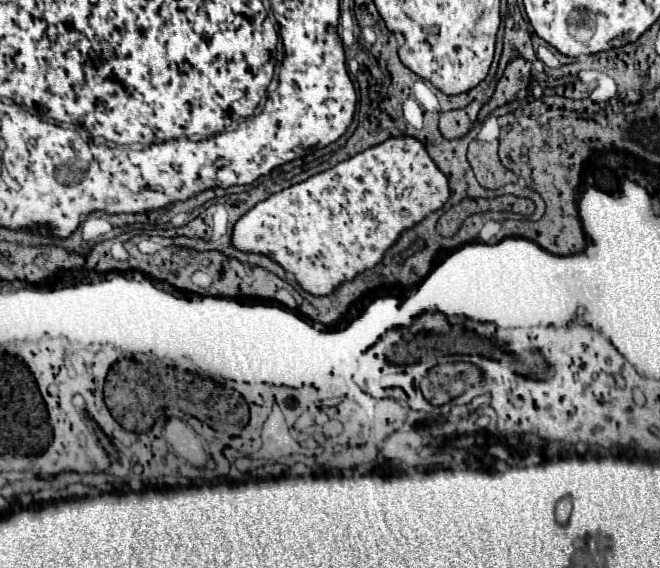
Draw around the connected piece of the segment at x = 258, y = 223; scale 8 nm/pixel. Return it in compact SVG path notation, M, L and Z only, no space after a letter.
M403 135L403 137L389 137L389 139L385 139L383 143L379 143L379 145L375 145L375 147L369 147L369 149L357 153L355 157L337 163L333 169L327 169L327 171L323 171L323 173L319 173L319 175L313 175L313 177L309 177L307 181L297 183L297 185L289 187L289 189L283 189L283 191L271 195L269 199L257 203L251 211L247 211L247 213L235 223L233 235L231 235L231 243L233 243L235 249L239 249L239 251L243 251L243 253L259 253L259 255L265 255L265 257L273 259L273 261L279 263L287 273L293 273L293 275L295 275L295 281L301 285L303 291L307 291L307 293L311 293L311 295L331 295L341 283L353 281L359 273L363 273L363 271L373 269L375 265L379 265L381 259L383 259L383 255L385 255L385 251L387 251L391 245L395 245L395 241L401 237L403 231L415 227L415 225L417 225L419 221L423 221L429 213L441 209L441 207L447 203L447 199L449 199L449 183L447 183L447 177L445 177L445 175L441 173L441 169L433 163L433 159L431 159L429 153L425 151L423 143L421 143L419 139L415 139L415 137L409 137L409 135Z

